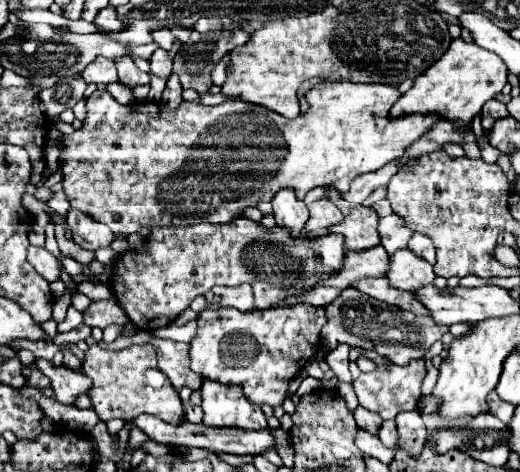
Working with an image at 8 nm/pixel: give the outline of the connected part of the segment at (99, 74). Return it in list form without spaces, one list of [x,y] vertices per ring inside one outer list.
[[[95,58],[83,70],[83,80],[87,84],[111,84],[111,82],[117,82],[115,62],[107,60],[107,58]]]

